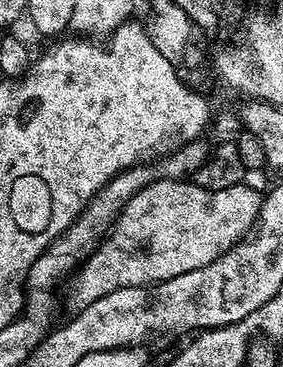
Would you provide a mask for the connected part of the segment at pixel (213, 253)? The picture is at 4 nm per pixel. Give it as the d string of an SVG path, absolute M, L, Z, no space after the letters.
M159 177L152 180L129 199L108 235L74 272L71 290L67 293L71 311L82 311L117 289L161 283L187 271L208 266L236 247L254 230L263 201L262 192L259 193L249 183L213 191L189 179Z

